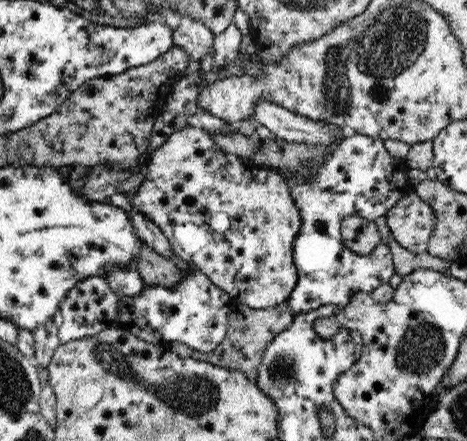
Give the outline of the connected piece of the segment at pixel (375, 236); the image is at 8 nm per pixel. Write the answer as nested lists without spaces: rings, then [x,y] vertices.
[[[360,216],[342,220],[342,244],[359,256],[369,256],[382,244],[375,221]]]

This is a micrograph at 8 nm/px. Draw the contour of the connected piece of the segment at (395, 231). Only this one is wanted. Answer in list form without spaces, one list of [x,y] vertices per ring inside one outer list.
[[[410,191],[384,215],[388,230],[402,248],[414,255],[428,253],[428,240],[432,238],[438,222],[438,215],[428,201],[423,201],[416,192]]]

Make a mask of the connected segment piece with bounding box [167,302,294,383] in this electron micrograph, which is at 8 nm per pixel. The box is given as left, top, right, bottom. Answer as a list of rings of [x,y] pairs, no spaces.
[[[235,302],[231,309],[228,332],[218,348],[212,352],[198,352],[192,350],[181,342],[170,342],[167,347],[173,353],[182,358],[192,358],[209,362],[222,368],[230,368],[234,372],[241,372],[250,382],[254,383],[257,379],[258,367],[261,354],[266,350],[267,344],[293,319],[294,313],[287,303],[270,307],[267,309],[252,309],[242,302]]]

